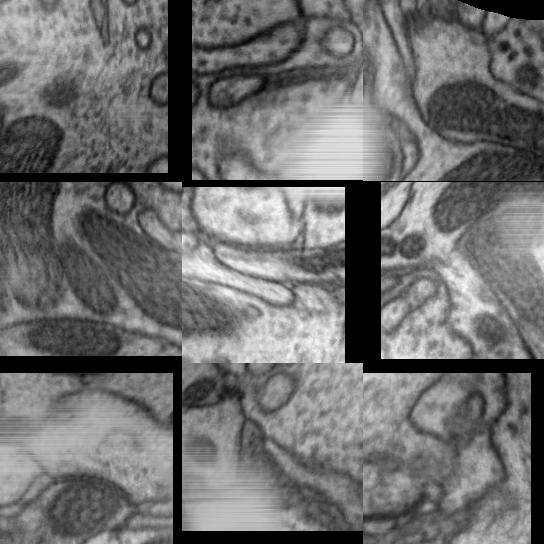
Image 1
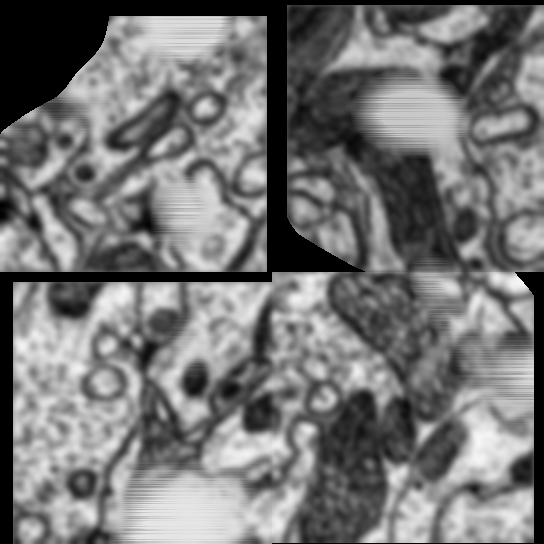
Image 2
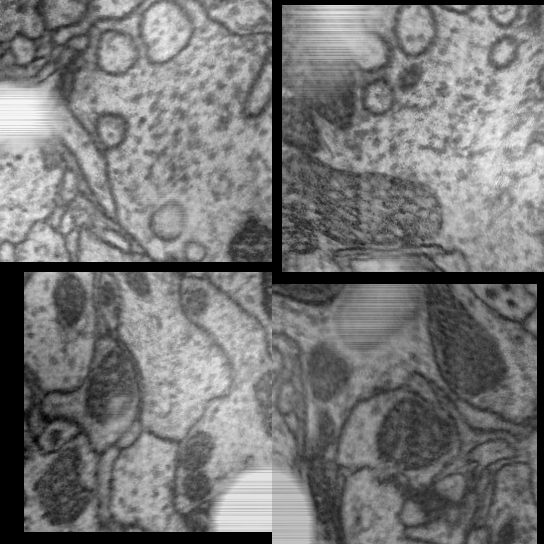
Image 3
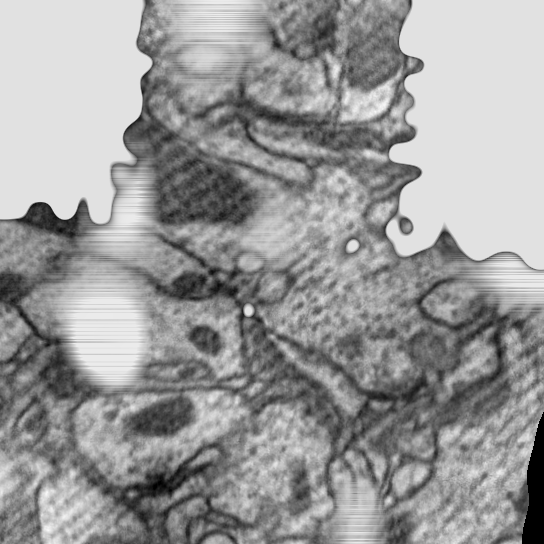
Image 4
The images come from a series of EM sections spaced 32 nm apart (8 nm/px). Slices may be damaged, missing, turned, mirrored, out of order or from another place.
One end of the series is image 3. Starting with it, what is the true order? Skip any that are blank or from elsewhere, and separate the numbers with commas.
3, 2, 4, 1

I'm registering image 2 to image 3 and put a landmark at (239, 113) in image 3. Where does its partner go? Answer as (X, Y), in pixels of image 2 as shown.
(534, 127)

